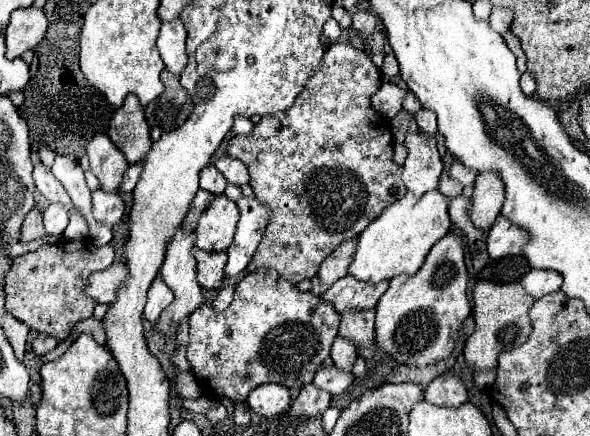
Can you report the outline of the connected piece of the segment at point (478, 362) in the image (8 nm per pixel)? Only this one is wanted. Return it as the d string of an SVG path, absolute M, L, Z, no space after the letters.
M481 280L475 284L473 290L473 320L475 320L475 332L465 342L465 362L473 370L489 370L497 366L497 356L505 348L521 346L533 332L533 322L529 318L529 310L533 306L535 298L529 296L519 282L511 284L495 284Z

